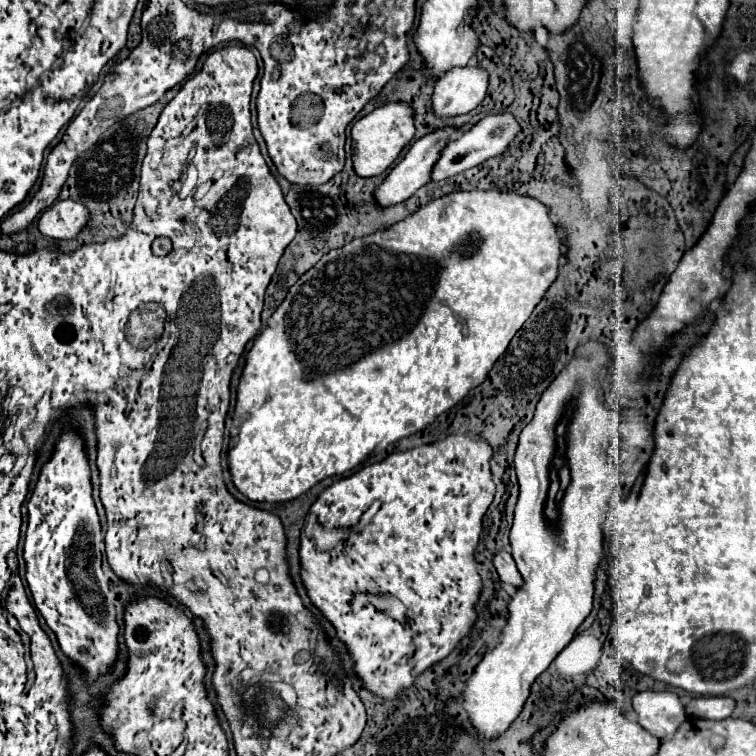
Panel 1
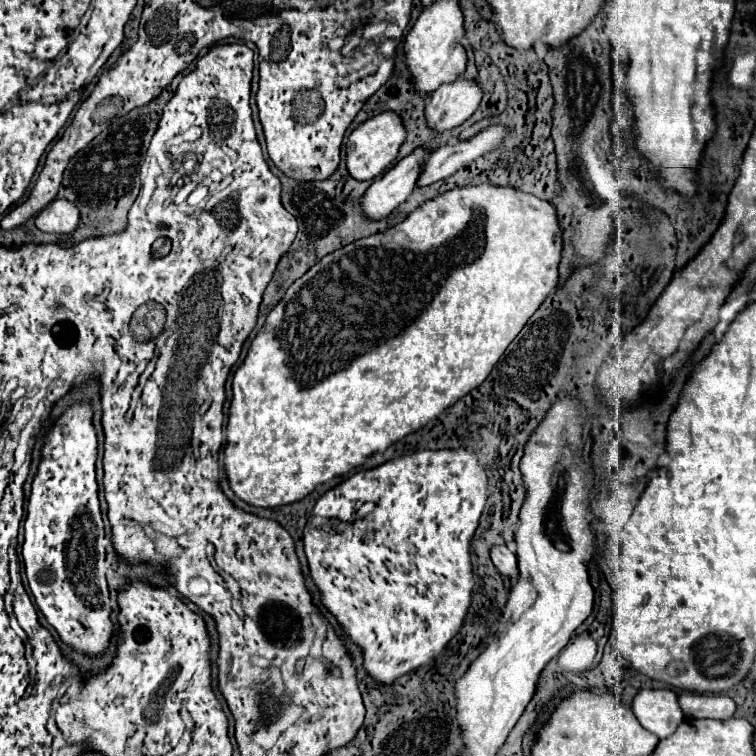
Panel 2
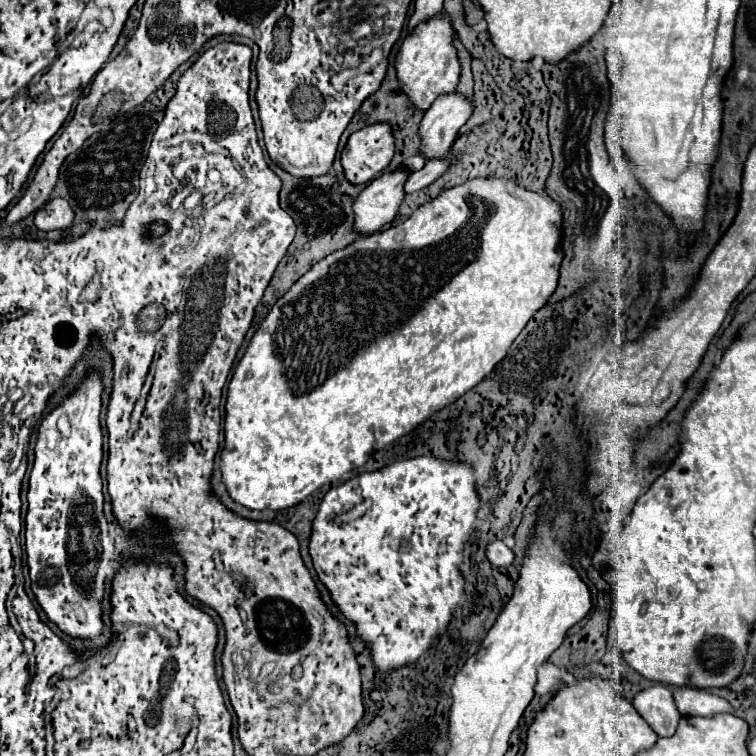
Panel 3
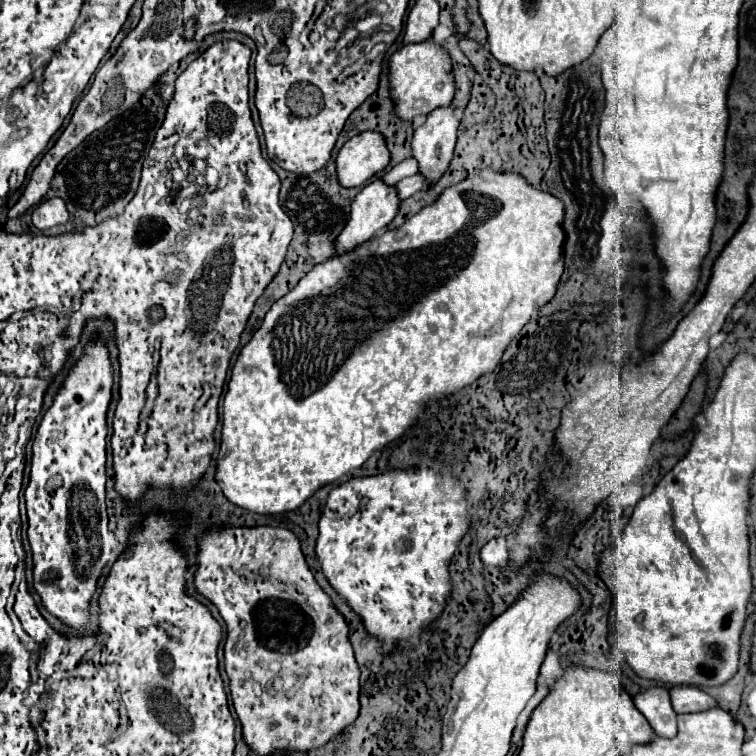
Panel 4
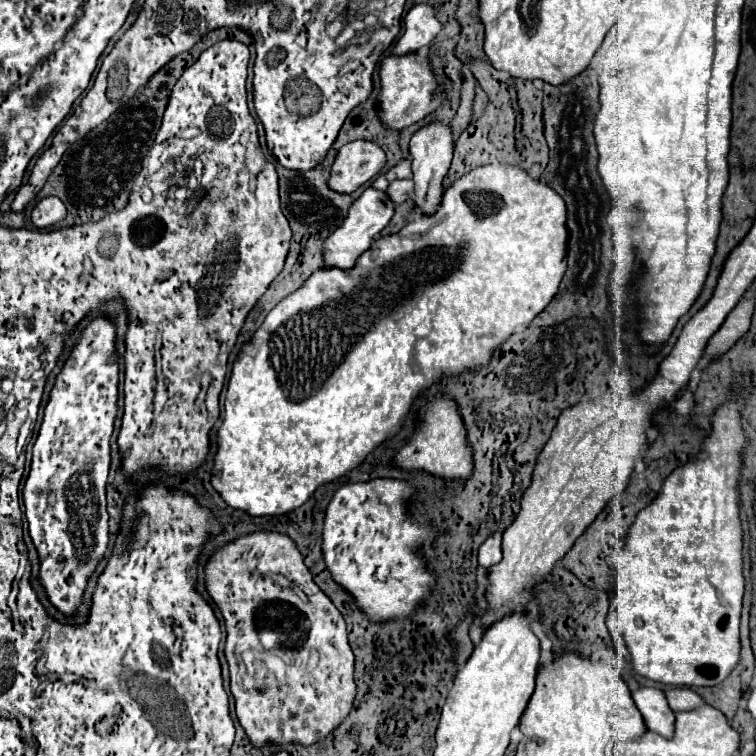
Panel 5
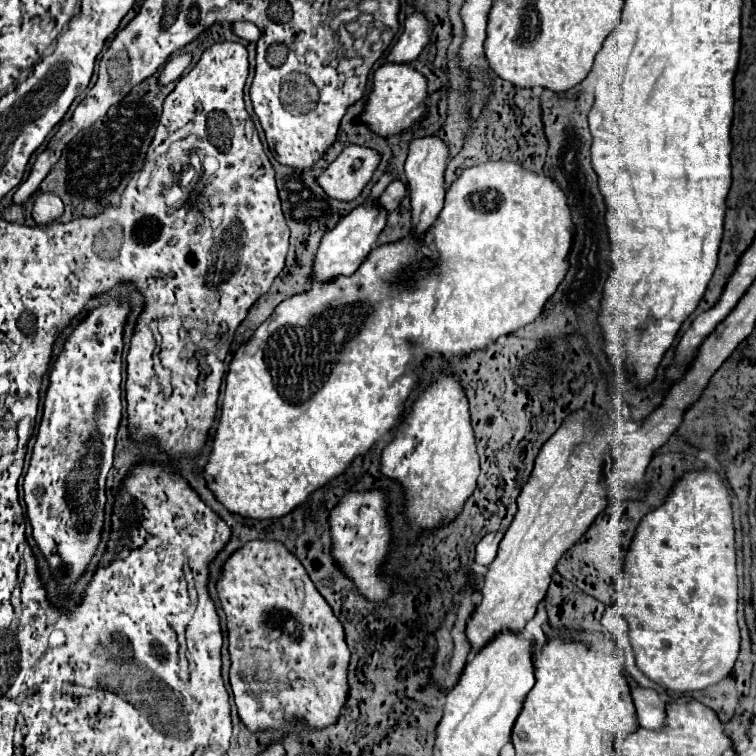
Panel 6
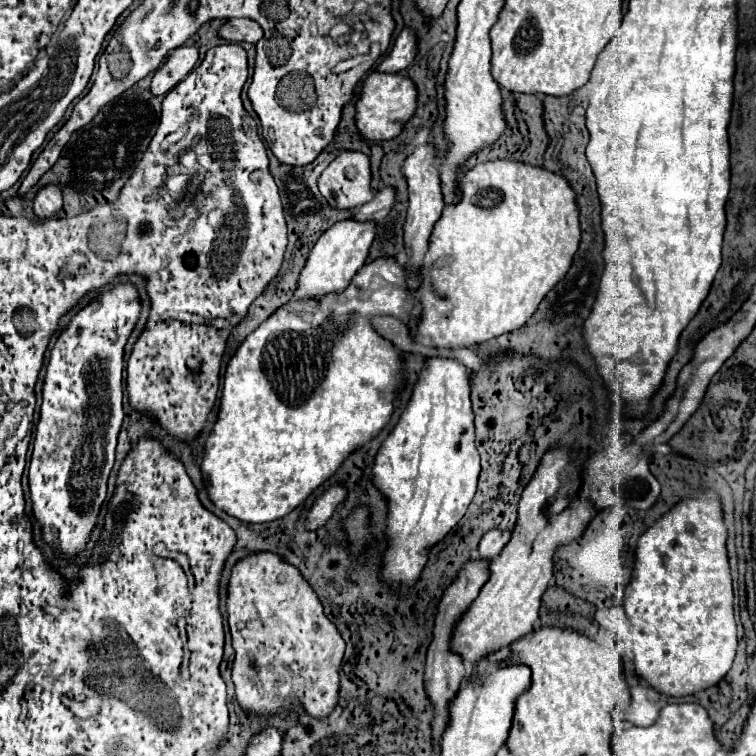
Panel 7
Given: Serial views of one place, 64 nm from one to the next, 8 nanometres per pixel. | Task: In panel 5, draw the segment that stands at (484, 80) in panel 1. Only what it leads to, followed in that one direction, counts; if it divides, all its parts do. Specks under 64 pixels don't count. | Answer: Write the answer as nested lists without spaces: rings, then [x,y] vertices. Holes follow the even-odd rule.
[[[432,122],[418,130],[410,140],[410,158],[412,158],[412,180],[414,180],[414,204],[418,206],[420,214],[434,214],[442,202],[442,180],[450,168],[454,144],[452,132],[448,124]]]

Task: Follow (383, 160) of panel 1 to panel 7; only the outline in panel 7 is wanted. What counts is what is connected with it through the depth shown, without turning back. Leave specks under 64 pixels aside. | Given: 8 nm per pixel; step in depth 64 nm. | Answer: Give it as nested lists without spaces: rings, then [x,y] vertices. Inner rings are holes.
[[[344,152],[322,172],[320,192],[328,206],[336,210],[358,208],[372,200],[370,192],[370,158],[362,152]]]

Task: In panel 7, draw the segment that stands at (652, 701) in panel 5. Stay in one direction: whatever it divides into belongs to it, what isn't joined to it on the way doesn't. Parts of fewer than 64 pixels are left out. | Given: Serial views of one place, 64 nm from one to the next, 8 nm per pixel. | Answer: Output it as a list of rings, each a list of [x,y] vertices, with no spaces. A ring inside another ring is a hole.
[[[646,686],[630,688],[630,704],[628,708],[614,710],[616,724],[632,724],[632,726],[650,726],[656,722],[660,714],[660,694]]]

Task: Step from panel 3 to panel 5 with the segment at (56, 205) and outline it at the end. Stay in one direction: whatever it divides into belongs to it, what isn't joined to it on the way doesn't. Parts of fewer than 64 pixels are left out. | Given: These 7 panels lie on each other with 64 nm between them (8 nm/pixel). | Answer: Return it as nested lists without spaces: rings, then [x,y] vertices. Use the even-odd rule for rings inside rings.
[[[56,196],[40,198],[32,210],[32,222],[36,228],[50,228],[66,216],[66,206]]]

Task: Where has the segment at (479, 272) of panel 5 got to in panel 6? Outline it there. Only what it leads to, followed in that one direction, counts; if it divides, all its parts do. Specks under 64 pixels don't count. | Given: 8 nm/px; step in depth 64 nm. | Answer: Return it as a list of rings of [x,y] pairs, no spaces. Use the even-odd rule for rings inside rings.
[[[484,162],[478,166],[472,166],[464,170],[458,180],[450,186],[446,192],[444,208],[434,222],[434,226],[426,232],[424,242],[414,240],[412,236],[406,236],[400,242],[384,244],[374,248],[368,258],[362,262],[362,266],[352,276],[340,276],[330,284],[312,284],[310,290],[296,294],[276,306],[272,316],[258,326],[254,336],[242,344],[226,374],[226,390],[222,400],[222,414],[218,428],[212,438],[212,450],[208,456],[208,462],[204,466],[204,478],[206,486],[212,490],[216,500],[228,508],[232,514],[240,514],[244,518],[254,520],[268,520],[268,518],[280,518],[292,512],[296,506],[300,506],[314,490],[322,488],[326,482],[342,474],[350,462],[364,454],[382,434],[392,430],[398,422],[398,414],[402,412],[402,404],[406,396],[412,392],[412,388],[418,384],[422,360],[430,352],[442,352],[446,358],[456,356],[458,352],[476,352],[484,348],[490,342],[496,342],[500,336],[508,336],[510,332],[524,328],[526,324],[534,322],[546,300],[556,292],[558,284],[568,272],[568,254],[572,248],[572,212],[568,208],[568,198],[560,190],[560,186],[544,174],[536,174],[516,162]]]

